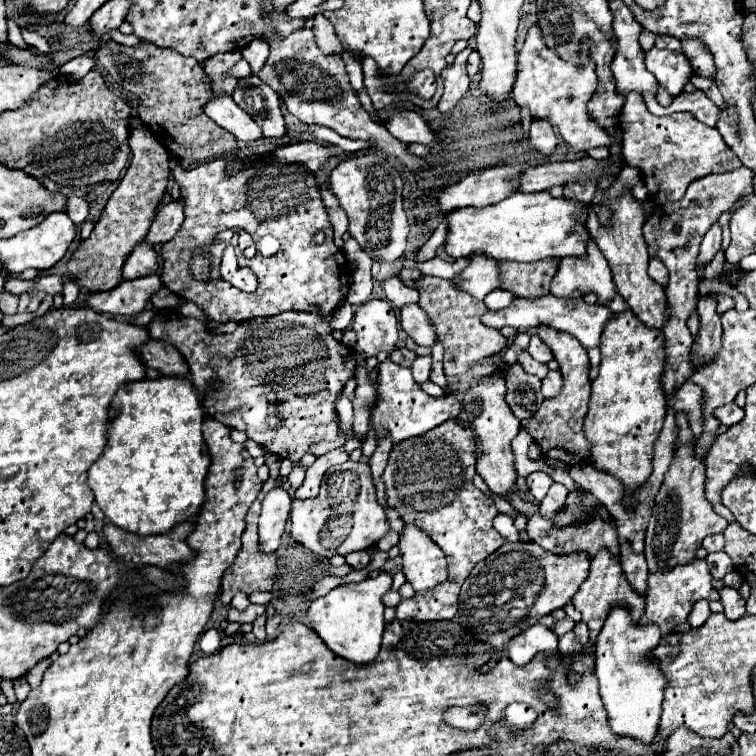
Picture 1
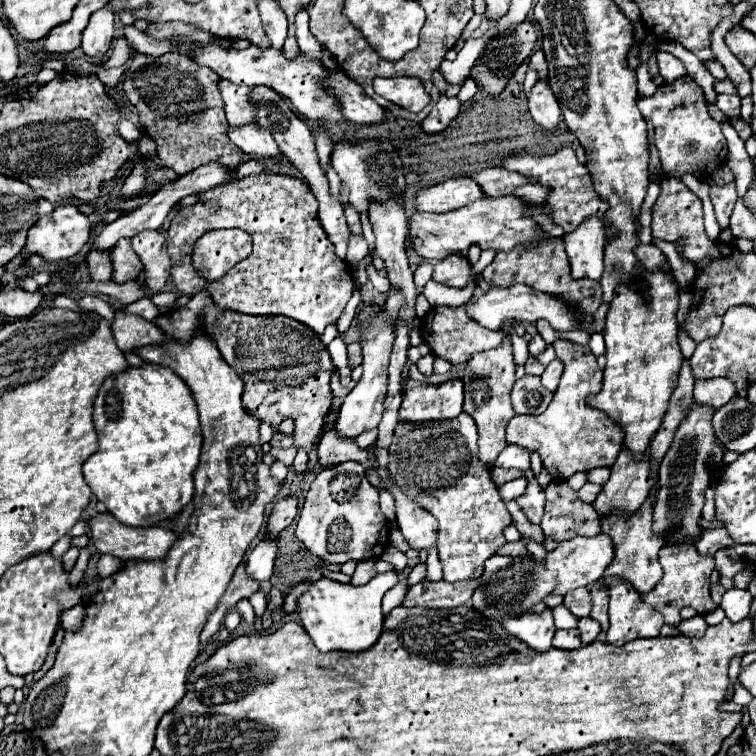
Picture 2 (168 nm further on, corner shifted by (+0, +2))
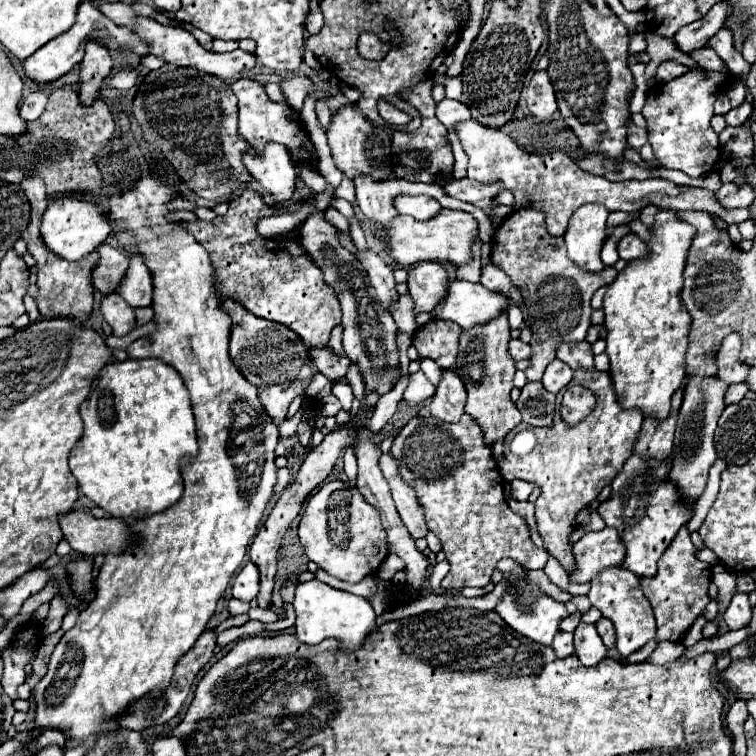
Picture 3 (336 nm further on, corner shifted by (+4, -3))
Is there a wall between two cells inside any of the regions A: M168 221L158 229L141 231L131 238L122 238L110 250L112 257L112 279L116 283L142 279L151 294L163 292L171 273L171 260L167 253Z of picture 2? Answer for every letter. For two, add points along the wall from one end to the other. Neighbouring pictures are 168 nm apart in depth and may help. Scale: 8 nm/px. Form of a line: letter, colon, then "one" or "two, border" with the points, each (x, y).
A: two, border (131, 238), (131, 248), (143, 265), (142, 278)

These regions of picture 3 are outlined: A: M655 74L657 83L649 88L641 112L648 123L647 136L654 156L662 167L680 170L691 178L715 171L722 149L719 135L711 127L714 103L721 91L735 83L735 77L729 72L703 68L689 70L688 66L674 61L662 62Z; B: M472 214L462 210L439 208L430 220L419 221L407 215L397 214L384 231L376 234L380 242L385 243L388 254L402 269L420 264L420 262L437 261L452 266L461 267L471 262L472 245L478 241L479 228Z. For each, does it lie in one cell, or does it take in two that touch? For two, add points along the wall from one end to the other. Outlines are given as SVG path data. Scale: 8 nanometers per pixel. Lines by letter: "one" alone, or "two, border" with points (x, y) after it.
A: two, border (689, 70), (670, 81), (657, 83)
B: one

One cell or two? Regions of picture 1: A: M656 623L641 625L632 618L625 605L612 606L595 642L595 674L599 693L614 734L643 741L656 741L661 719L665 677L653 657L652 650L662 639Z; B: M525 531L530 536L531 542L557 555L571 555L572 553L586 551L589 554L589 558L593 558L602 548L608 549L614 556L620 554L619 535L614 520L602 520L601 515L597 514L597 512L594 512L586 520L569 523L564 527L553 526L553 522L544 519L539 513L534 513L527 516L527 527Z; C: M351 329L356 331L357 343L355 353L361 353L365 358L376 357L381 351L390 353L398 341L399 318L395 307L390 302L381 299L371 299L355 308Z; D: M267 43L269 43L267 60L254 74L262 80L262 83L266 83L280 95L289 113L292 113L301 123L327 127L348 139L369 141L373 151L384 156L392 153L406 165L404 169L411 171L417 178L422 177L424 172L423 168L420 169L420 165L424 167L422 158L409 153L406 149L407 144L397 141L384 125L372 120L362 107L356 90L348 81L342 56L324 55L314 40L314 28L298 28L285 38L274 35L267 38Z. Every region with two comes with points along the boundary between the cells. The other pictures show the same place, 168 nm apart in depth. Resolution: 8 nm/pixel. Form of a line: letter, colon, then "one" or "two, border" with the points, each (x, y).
A: one
B: one
C: one
D: one

